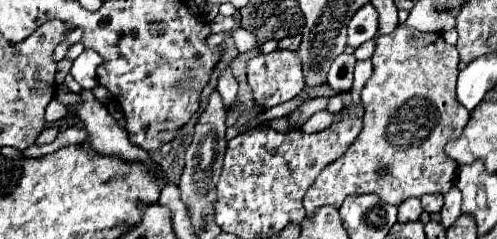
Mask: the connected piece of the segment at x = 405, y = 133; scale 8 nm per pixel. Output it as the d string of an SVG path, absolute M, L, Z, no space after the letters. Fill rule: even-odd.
M399 24L391 34L375 36L375 52L371 56L373 76L363 88L363 130L349 150L325 166L317 180L311 184L303 198L307 216L311 218L317 208L329 204L339 208L343 200L351 194L377 194L383 202L399 206L409 196L421 198L423 194L445 194L453 186L457 174L457 162L449 158L443 148L447 142L457 140L463 134L463 128L469 120L469 110L457 102L455 82L457 82L457 64L459 54L455 46L449 46L437 32L419 32L407 24Z

